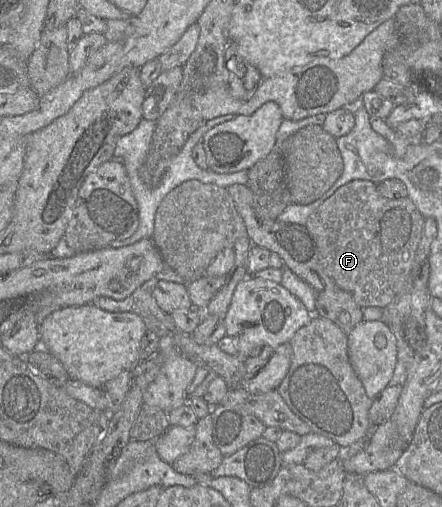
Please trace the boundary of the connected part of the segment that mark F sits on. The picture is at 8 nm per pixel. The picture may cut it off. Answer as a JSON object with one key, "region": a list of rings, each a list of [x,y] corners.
{"region":[[[353,180],[338,188],[307,219],[305,227],[318,247],[324,271],[361,307],[385,308],[409,281],[415,254],[420,243],[425,218],[407,198],[387,199],[378,192],[377,184]]]}

